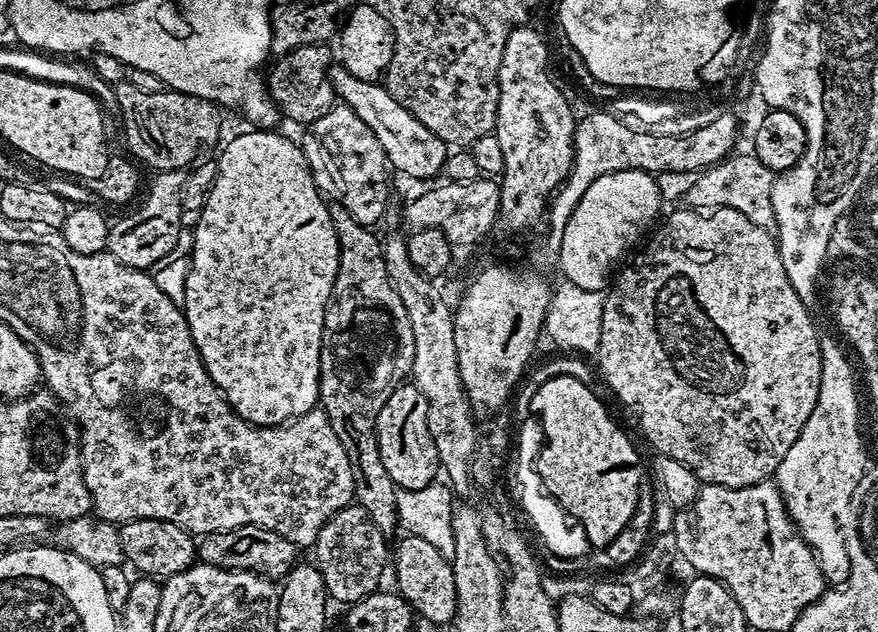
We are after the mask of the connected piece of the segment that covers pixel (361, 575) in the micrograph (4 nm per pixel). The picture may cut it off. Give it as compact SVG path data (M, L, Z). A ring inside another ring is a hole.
M355 502L338 510L338 514L334 514L326 522L326 526L322 526L314 545L314 553L316 552L314 563L324 579L324 591L335 603L337 600L338 603L344 604L343 606L357 604L359 600L381 587L380 579L384 576L384 563L387 560L389 563L390 560L390 544L388 548L384 540L387 540L385 532L378 530L378 526L374 526L374 518L370 518L370 514L366 514L366 510L362 510L362 506Z

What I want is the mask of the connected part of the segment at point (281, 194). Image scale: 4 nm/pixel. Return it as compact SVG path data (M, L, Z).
M248 130L236 136L228 145L223 145L224 153L217 159L217 176L205 198L192 233L192 265L184 276L184 300L182 311L194 346L224 400L247 424L257 424L259 428L269 428L275 424L286 424L296 417L317 407L320 398L320 351L324 333L324 315L328 302L332 299L332 287L338 274L340 243L332 225L329 205L324 205L321 189L316 187L312 177L309 157L303 147L299 148L288 136L279 136L276 130Z

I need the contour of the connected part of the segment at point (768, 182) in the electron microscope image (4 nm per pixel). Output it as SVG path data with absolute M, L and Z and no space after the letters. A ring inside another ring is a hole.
M751 151L741 156L729 154L717 164L711 164L694 178L694 186L686 191L683 203L693 210L711 210L729 208L738 210L738 214L746 214L754 226L762 226L762 230L775 233L774 202L772 201L772 181L774 173Z

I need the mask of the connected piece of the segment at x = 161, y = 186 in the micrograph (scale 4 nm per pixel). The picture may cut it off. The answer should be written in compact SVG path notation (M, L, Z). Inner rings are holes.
M156 172L152 185L143 193L144 201L129 216L113 223L108 230L108 247L106 251L118 262L137 270L152 270L163 256L168 256L180 240L180 192L183 190L185 173Z

